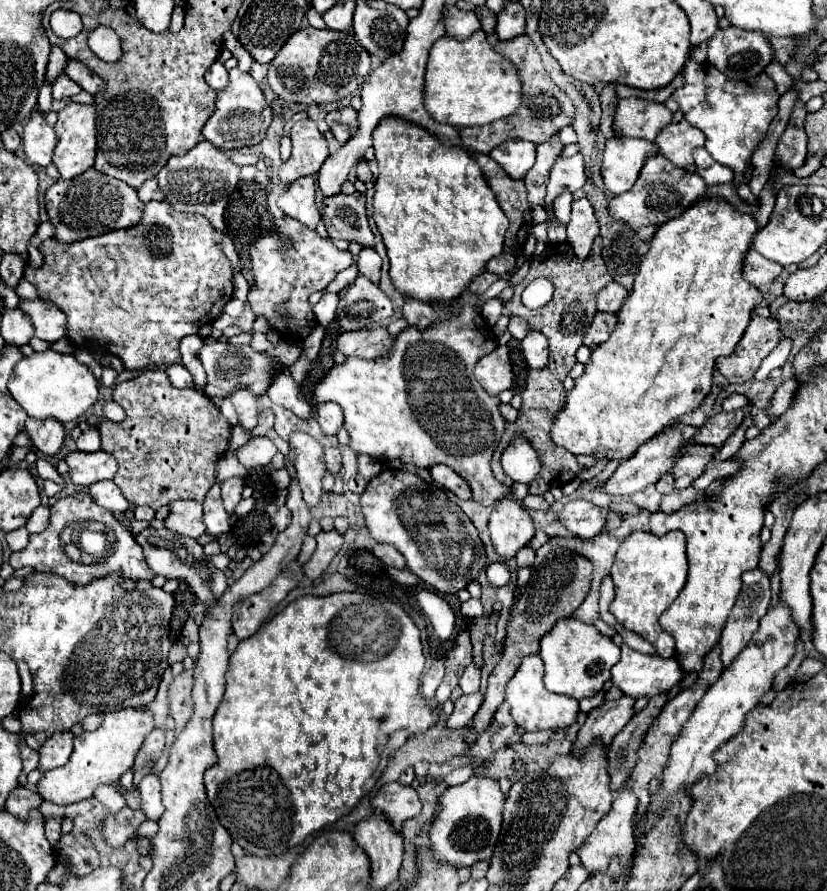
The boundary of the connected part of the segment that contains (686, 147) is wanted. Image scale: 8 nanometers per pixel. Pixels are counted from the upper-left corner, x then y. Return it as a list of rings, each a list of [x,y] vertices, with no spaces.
[[[678,109],[674,113],[674,121],[658,133],[654,143],[660,147],[660,153],[674,165],[688,167],[692,165],[692,151],[704,145],[704,133],[694,129],[686,117],[682,117],[682,109]]]

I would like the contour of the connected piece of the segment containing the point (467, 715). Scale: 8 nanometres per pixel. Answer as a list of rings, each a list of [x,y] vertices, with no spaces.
[[[482,691],[460,697],[456,701],[456,705],[454,705],[454,713],[448,717],[448,727],[454,729],[454,731],[466,727],[472,721],[474,713],[478,711],[478,707],[482,705],[482,701],[484,701],[484,693]]]

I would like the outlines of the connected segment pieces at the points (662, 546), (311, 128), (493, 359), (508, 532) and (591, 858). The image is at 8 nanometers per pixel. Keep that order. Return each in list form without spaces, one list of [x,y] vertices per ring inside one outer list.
[[[636,531],[624,539],[616,553],[610,577],[616,585],[616,597],[610,605],[612,615],[630,631],[650,641],[660,657],[674,655],[674,637],[662,631],[658,617],[672,605],[686,583],[688,559],[686,559],[686,537],[682,531],[670,531],[662,537],[652,533]]]
[[[312,119],[298,121],[292,127],[292,157],[280,167],[280,179],[292,183],[294,179],[316,173],[328,157],[328,143]]]
[[[500,345],[498,349],[494,349],[490,355],[482,357],[476,363],[474,377],[478,377],[478,383],[482,385],[482,389],[486,389],[486,393],[498,395],[500,391],[512,387],[514,375],[508,353],[510,353],[508,345]]]
[[[514,483],[512,491],[494,505],[490,515],[490,539],[494,551],[504,561],[516,557],[518,549],[528,545],[534,537],[534,525],[526,509],[522,507],[522,499],[528,495],[526,483]]]
[[[622,791],[620,795],[616,795],[610,813],[600,819],[596,829],[582,843],[582,847],[578,849],[578,857],[580,857],[582,865],[586,867],[588,875],[606,873],[606,869],[608,869],[608,865],[614,857],[618,857],[624,867],[630,863],[630,859],[636,851],[636,841],[634,841],[634,831],[632,831],[632,819],[634,819],[634,813],[636,813],[636,805],[638,805],[638,799],[630,791],[626,791],[626,793]]]

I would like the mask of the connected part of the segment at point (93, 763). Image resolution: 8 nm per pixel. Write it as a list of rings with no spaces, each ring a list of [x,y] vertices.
[[[122,709],[106,713],[102,725],[96,731],[84,731],[74,739],[74,751],[64,767],[46,771],[38,783],[42,799],[56,805],[70,805],[92,797],[98,785],[114,785],[122,773],[126,773],[146,739],[154,729],[154,715],[146,709]]]

